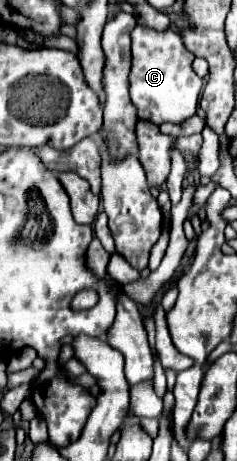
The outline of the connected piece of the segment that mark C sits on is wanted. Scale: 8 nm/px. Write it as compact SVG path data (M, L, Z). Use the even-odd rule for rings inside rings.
M135 26L135 30L131 32L131 40L133 60L129 74L129 94L133 106L137 108L138 118L149 120L153 124L177 124L193 116L203 88L203 80L193 72L191 64L195 56L183 46L183 38L179 38L179 32L173 32L171 28L157 32L145 26Z

